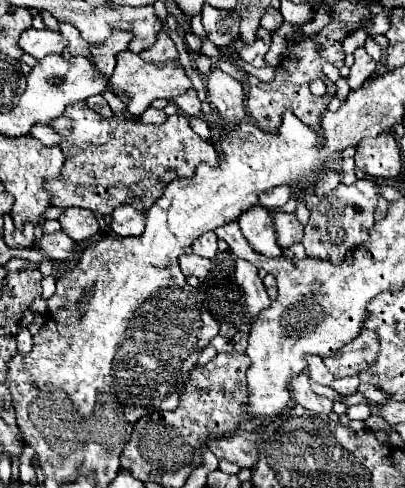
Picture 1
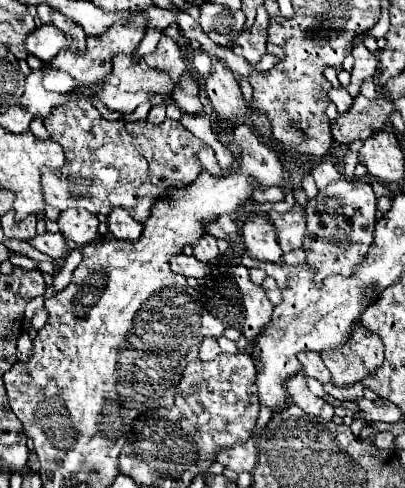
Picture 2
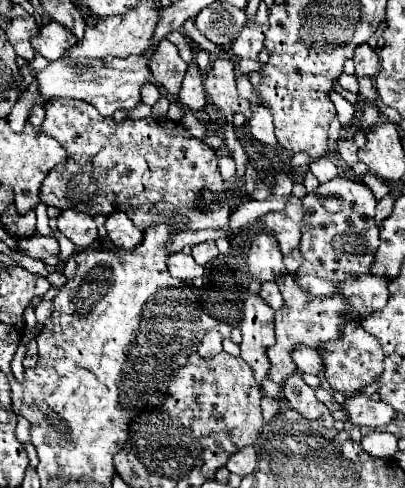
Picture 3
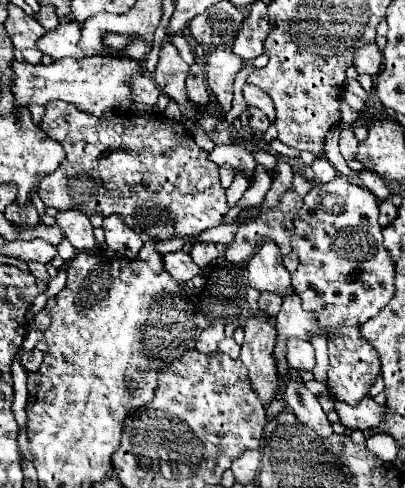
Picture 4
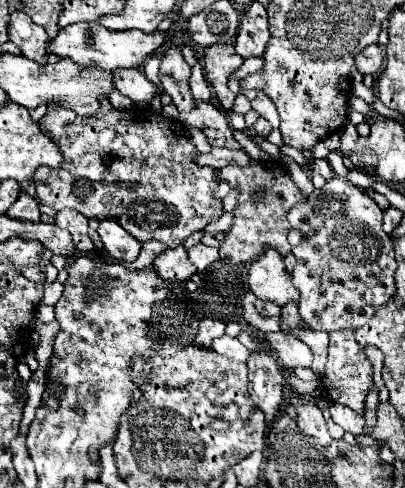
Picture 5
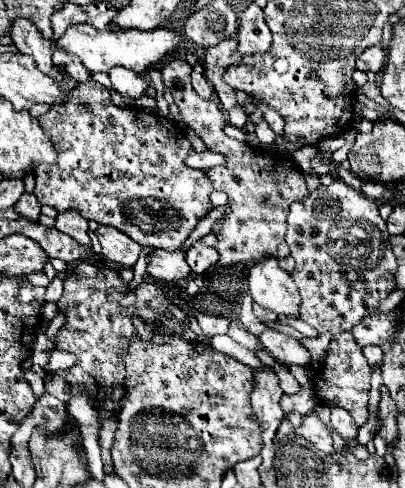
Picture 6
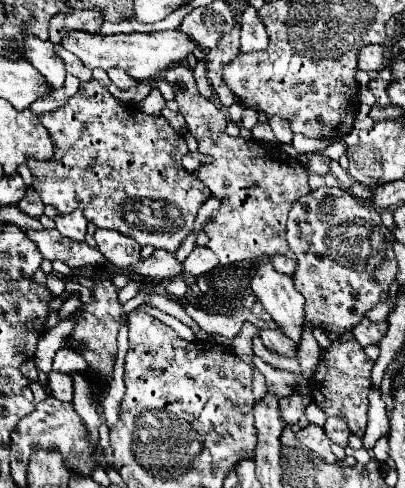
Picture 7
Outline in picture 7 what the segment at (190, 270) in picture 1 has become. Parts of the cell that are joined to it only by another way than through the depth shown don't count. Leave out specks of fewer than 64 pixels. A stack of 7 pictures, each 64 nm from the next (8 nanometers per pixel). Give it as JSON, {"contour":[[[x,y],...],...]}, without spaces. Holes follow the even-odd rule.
{"contour":[[[154,250],[152,256],[148,256],[146,260],[140,260],[128,272],[144,276],[146,280],[152,280],[152,282],[162,282],[162,280],[172,280],[180,276],[182,264],[176,262],[174,254],[164,250]]]}

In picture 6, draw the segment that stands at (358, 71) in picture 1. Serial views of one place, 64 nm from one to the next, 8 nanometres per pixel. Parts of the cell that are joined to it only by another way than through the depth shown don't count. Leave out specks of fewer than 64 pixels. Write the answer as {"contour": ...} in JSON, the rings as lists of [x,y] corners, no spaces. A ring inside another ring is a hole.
{"contour":[[[376,44],[360,54],[360,58],[356,60],[356,68],[362,72],[380,72],[384,60],[386,60],[386,50],[380,44]]]}

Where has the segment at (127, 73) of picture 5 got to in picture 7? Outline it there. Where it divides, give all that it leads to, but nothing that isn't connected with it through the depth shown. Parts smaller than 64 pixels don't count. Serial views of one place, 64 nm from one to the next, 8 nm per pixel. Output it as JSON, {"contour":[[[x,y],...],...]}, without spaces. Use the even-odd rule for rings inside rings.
{"contour":[[[118,68],[108,70],[108,76],[110,76],[110,80],[112,80],[118,88],[122,88],[122,90],[126,90],[126,88],[130,88],[130,86],[136,86],[136,84],[138,84],[136,80],[132,80],[126,72],[122,72],[122,70],[118,70]]]}

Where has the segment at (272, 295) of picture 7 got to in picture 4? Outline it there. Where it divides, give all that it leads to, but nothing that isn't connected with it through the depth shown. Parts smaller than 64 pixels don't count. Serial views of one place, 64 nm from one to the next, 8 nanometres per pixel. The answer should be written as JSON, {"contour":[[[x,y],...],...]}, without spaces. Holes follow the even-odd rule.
{"contour":[[[272,242],[258,246],[256,254],[248,262],[248,284],[258,292],[274,292],[278,296],[294,294],[290,284],[290,272],[282,264],[280,248]]]}

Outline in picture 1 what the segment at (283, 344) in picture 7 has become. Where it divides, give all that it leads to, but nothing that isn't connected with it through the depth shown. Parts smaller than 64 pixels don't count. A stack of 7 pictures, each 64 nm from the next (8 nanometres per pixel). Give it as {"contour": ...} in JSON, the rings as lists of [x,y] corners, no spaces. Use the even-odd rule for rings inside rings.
{"contour":[[[308,354],[308,356],[306,356],[306,362],[308,362],[306,370],[308,370],[308,376],[310,376],[312,380],[316,380],[316,382],[320,382],[320,384],[324,384],[324,386],[328,386],[328,384],[334,380],[334,376],[330,374],[330,370],[322,364],[322,358],[320,358],[320,356]]]}

